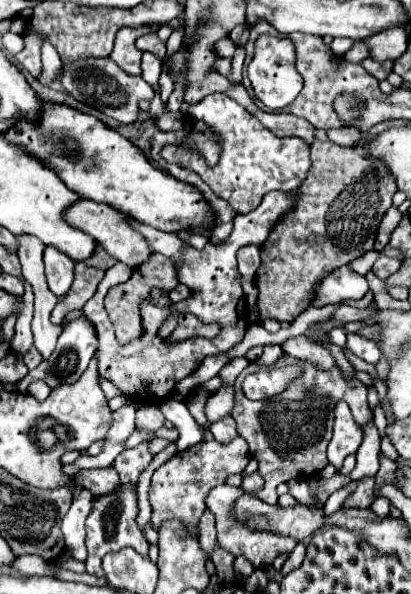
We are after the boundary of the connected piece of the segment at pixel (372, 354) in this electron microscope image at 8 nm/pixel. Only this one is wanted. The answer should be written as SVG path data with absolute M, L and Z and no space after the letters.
M347 332L347 348L349 348L355 356L363 358L363 360L369 362L369 364L377 364L379 356L381 356L381 352L379 352L379 348L375 346L373 340L369 340L369 338L365 338L365 336L359 336L359 334L355 334L355 332Z

